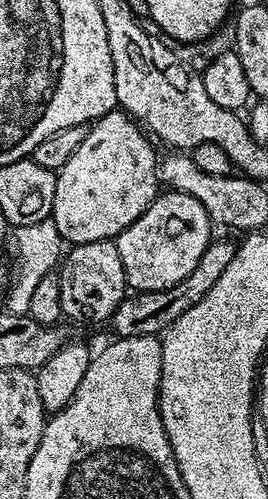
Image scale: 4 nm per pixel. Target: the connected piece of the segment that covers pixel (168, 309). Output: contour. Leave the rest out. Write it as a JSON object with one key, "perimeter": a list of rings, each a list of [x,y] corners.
{"perimeter":[[[210,239],[207,250],[203,250],[203,258],[199,258],[195,270],[191,270],[191,274],[187,274],[187,278],[183,278],[183,282],[179,282],[167,290],[134,291],[132,294],[126,295],[125,299],[119,302],[119,306],[111,317],[111,325],[113,324],[114,330],[117,331],[116,335],[118,337],[157,336],[164,333],[165,329],[170,328],[179,318],[179,314],[187,314],[187,310],[191,310],[191,306],[201,303],[203,294],[207,294],[207,290],[211,290],[211,286],[215,286],[215,282],[219,282],[223,270],[227,270],[227,266],[231,266],[231,258],[235,258],[236,253],[237,244],[234,241]]]}

